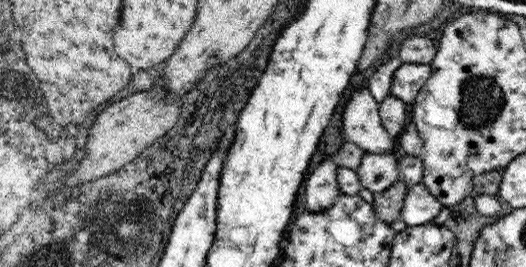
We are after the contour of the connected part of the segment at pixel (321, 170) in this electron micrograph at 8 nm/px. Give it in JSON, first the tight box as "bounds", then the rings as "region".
{"bounds":[304,158,341,213],"region":[[[332,158],[322,160],[307,175],[304,193],[305,208],[310,213],[324,211],[338,201],[341,191],[337,182],[337,166]]]}

